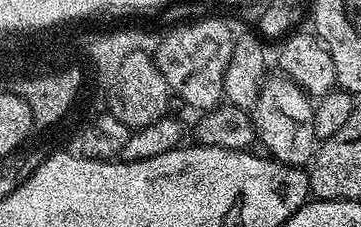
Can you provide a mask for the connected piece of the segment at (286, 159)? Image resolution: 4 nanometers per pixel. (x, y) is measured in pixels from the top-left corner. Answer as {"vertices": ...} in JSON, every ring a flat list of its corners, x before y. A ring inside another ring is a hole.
{"vertices":[[282,75,270,76,262,84,262,93,252,112,258,142,264,145,266,149,263,149,278,163,292,167,310,164,319,141,314,127,315,111,312,98,294,82]]}

